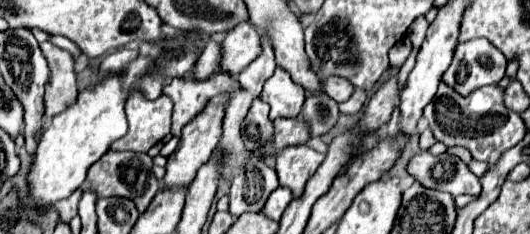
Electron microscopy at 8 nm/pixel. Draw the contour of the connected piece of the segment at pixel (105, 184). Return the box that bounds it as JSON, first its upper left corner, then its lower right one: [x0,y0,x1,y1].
[86,151,160,211]

